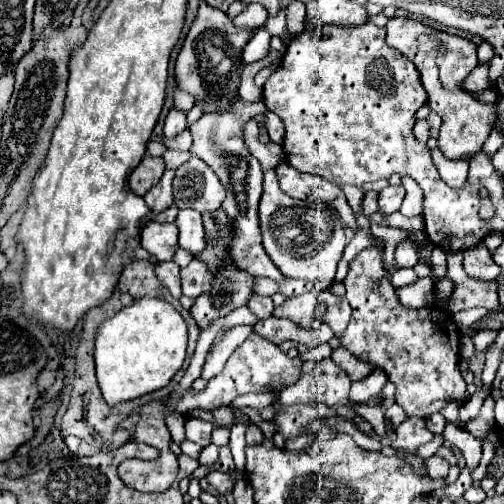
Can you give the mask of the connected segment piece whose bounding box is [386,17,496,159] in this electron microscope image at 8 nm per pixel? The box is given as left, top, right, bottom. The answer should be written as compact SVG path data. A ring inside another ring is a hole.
M392 17L386 25L386 43L406 55L420 71L422 83L428 93L428 105L432 111L442 115L442 127L438 145L450 159L462 159L462 155L474 155L492 131L492 119L496 119L496 103L484 103L474 93L462 87L464 79L478 65L476 45L468 39L448 33L428 35L428 27L406 17Z

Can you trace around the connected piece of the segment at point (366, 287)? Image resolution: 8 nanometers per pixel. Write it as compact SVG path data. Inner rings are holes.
M368 247L350 261L344 285L352 319L340 343L388 375L396 385L396 403L404 407L408 417L426 419L442 411L450 399L466 397L466 383L458 369L460 333L450 311L444 307L404 307L394 293L378 247ZM408 381L418 383L408 389Z

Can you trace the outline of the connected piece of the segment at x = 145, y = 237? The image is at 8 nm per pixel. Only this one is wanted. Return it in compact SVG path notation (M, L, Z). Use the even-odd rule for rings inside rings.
M148 223L142 229L142 247L158 261L170 261L178 249L178 227L174 223Z

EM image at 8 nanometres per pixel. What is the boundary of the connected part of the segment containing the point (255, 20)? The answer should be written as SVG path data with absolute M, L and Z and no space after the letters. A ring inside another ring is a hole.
M249 3L246 8L238 17L232 17L232 21L236 25L242 25L242 27L260 27L268 17L267 10L262 7L260 4Z

